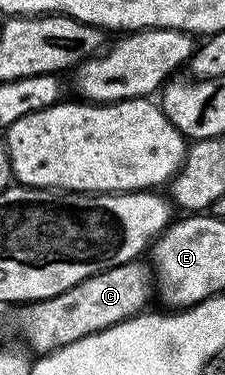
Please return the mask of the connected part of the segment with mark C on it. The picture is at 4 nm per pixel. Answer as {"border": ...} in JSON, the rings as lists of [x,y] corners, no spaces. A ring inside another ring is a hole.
{"border":[[[140,259],[128,260],[71,286],[71,290],[63,290],[63,294],[20,305],[16,309],[17,332],[25,339],[21,339],[24,347],[34,348],[37,354],[48,354],[144,313],[149,295],[154,295],[155,280],[150,265],[141,263]]]}

